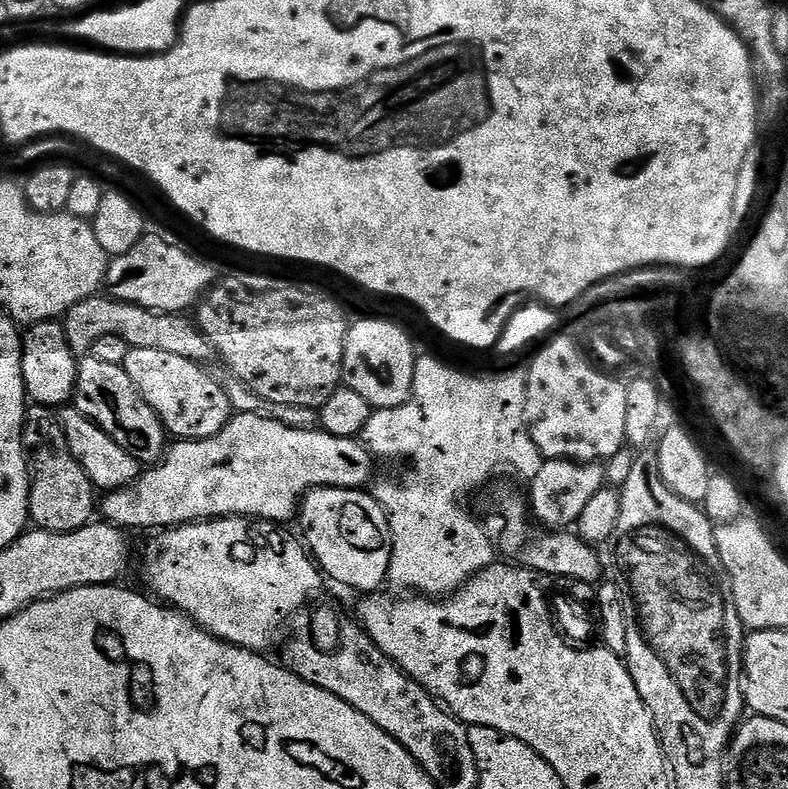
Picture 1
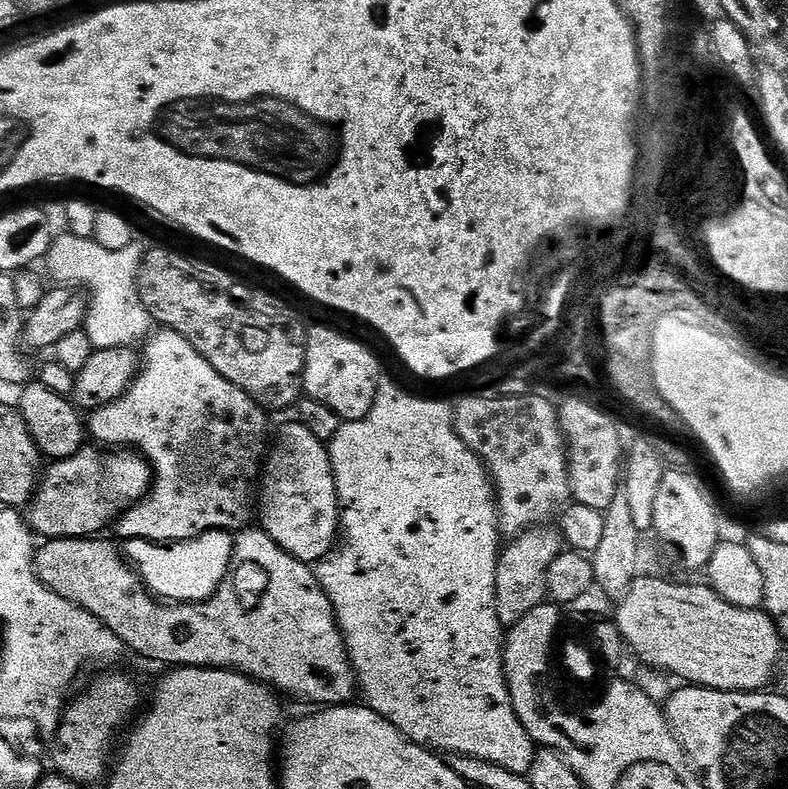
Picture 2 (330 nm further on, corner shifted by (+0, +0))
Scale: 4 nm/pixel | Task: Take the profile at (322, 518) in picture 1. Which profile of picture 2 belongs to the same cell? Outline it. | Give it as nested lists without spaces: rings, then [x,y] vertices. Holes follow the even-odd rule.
[[[298,422],[286,425],[277,436],[275,433],[258,488],[259,527],[274,538],[286,554],[312,566],[336,547],[341,531],[340,510],[332,459],[325,441],[314,438],[314,434]]]

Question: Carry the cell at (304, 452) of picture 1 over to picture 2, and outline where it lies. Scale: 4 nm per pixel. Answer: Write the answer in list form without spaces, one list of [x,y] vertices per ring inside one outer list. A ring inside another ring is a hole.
[[[85,446],[81,448],[78,454],[74,454],[70,458],[65,460],[53,460],[43,469],[42,475],[36,485],[35,493],[31,500],[28,501],[26,505],[26,519],[28,522],[28,527],[32,529],[33,533],[37,537],[43,538],[44,540],[82,540],[85,538],[95,537],[104,527],[111,525],[113,522],[120,519],[133,504],[139,504],[145,496],[148,495],[152,490],[152,468],[148,464],[147,460],[138,452],[131,450],[104,450],[101,451],[99,447],[96,446]]]

